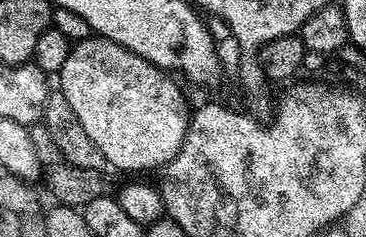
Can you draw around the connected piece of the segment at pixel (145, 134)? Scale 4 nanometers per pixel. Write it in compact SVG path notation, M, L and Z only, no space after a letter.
M91 34L87 40L77 41L71 47L68 59L56 76L56 80L62 83L59 84L60 90L68 106L72 106L80 126L84 126L84 134L92 138L111 169L130 172L126 174L146 174L149 168L161 169L186 140L191 113L188 108L186 112L186 96L173 78L169 71L157 68L132 50L97 34Z

